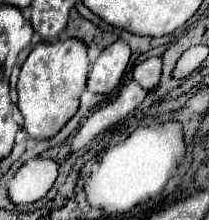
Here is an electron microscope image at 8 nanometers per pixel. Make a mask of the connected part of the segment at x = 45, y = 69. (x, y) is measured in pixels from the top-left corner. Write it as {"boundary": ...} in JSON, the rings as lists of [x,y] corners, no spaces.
{"boundary":[[[69,38],[65,42],[39,42],[33,46],[29,58],[21,66],[17,82],[17,106],[25,118],[23,128],[31,138],[53,138],[75,116],[79,110],[79,96],[85,90],[87,72],[87,46],[77,38]]]}

